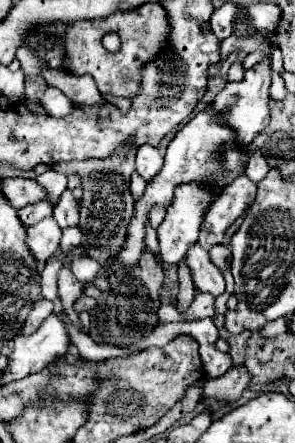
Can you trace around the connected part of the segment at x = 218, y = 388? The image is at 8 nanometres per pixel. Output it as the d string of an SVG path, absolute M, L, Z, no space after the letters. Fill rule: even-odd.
M237 366L227 370L223 376L207 380L203 386L203 396L221 400L221 402L235 402L241 392L247 388L249 384L249 374L245 366Z

